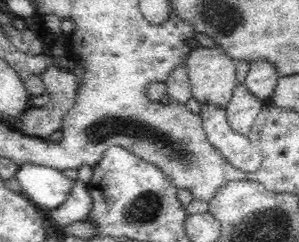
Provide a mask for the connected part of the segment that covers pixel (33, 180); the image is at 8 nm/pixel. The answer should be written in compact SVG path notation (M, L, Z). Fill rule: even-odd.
M20 165L16 169L16 181L26 199L42 209L58 209L72 189L72 181L44 165Z

